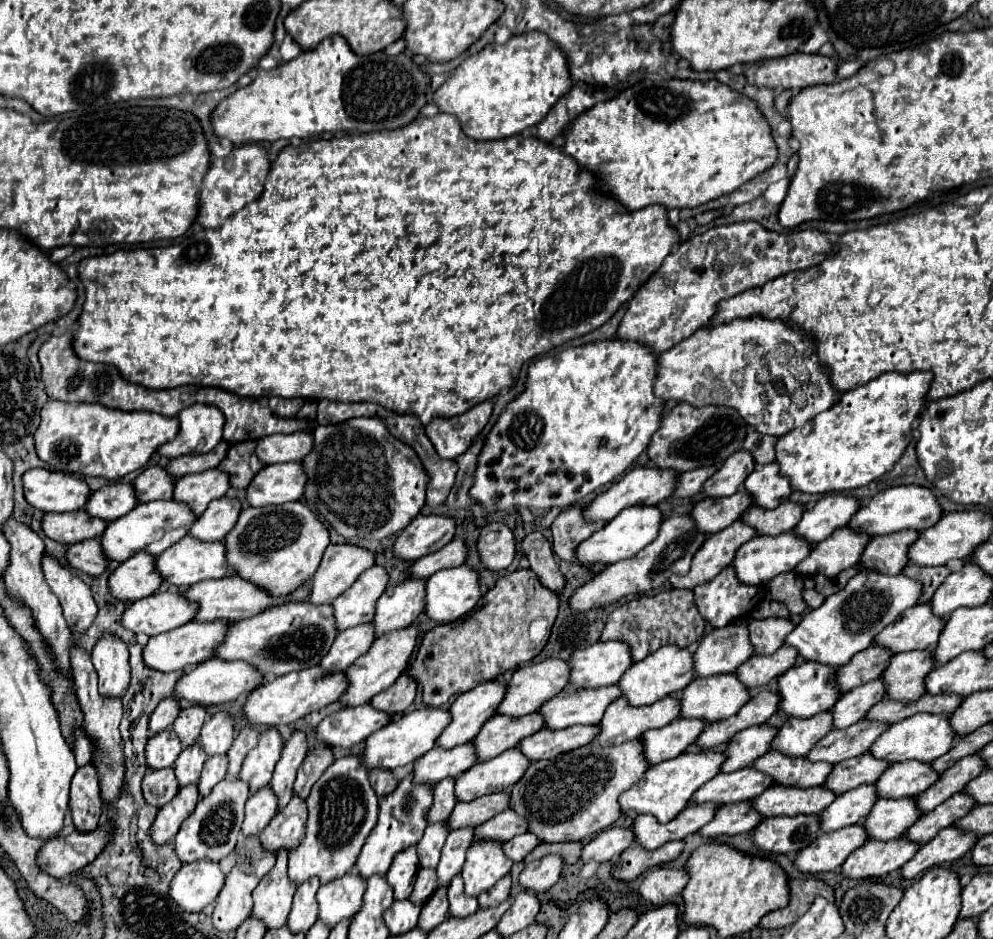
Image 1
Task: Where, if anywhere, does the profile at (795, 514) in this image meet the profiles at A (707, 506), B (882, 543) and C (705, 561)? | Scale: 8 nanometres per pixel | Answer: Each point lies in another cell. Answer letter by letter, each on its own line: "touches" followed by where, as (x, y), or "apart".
A: touches (745, 510)
B: apart
C: touches (749, 525)

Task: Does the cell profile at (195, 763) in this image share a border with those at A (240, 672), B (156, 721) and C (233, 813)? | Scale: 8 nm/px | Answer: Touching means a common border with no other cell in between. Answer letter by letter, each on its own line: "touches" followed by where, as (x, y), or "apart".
A: apart
B: apart
C: apart

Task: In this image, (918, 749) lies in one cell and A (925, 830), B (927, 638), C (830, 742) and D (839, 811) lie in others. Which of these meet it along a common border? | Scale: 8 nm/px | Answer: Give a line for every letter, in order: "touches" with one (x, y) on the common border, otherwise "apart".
A: apart
B: apart
C: touches (878, 737)
D: apart

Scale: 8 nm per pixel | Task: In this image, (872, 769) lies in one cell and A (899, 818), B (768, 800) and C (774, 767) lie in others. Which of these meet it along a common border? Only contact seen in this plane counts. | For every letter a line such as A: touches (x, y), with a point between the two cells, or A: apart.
A: apart
B: touches (830, 789)
C: touches (828, 775)

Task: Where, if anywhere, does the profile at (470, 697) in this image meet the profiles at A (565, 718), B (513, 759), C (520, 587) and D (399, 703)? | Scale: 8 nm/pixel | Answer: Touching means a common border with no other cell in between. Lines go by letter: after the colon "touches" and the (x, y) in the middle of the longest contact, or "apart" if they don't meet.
A: apart
B: apart
C: touches (467, 690)
D: apart

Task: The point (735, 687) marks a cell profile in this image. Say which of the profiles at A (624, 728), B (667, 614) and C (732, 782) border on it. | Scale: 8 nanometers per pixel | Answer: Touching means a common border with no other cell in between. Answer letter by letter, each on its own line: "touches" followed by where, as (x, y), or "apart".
A: touches (680, 705)
B: apart
C: apart

